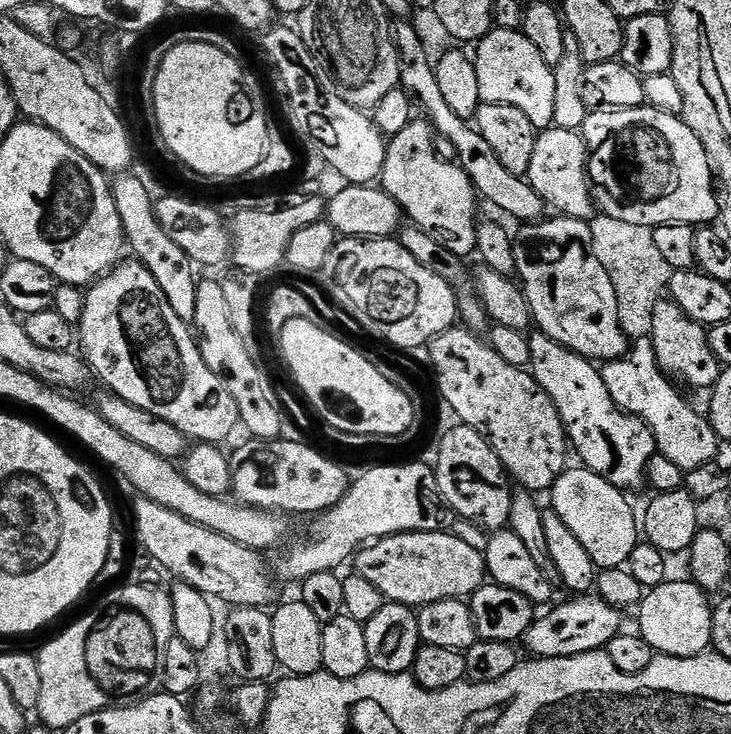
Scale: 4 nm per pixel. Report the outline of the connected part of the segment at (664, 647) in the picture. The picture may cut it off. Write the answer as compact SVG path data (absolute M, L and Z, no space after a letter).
M669 579L651 589L640 603L640 628L638 635L643 638L653 653L661 656L690 658L700 656L712 648L712 614L713 605L708 605L709 597L693 584L691 579Z

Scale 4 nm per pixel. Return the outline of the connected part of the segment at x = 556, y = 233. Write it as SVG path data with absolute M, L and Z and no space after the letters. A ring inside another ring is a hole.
M559 214L551 218L525 223L512 241L515 275L528 299L535 327L593 362L618 360L628 352L630 340L619 326L614 283L592 253L590 223Z

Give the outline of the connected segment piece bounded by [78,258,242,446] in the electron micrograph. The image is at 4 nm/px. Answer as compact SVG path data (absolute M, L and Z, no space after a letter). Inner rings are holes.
M135 258L117 264L84 292L78 344L84 347L83 359L87 360L95 379L101 380L107 391L142 410L150 410L150 414L170 422L170 426L178 426L189 441L223 445L223 440L242 420L238 402L230 398L230 390L226 390L218 374L211 372L210 366L202 362L193 329L184 324L174 310L170 310L170 302L166 302L166 294L162 294L158 282L154 282L154 276Z

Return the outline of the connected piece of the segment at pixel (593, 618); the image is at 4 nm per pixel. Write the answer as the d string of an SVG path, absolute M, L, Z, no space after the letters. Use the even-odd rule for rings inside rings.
M576 594L557 608L549 607L545 616L537 615L526 630L522 644L528 647L527 655L538 660L570 658L574 654L599 652L607 649L614 637L621 635L621 609L610 606L595 594Z

